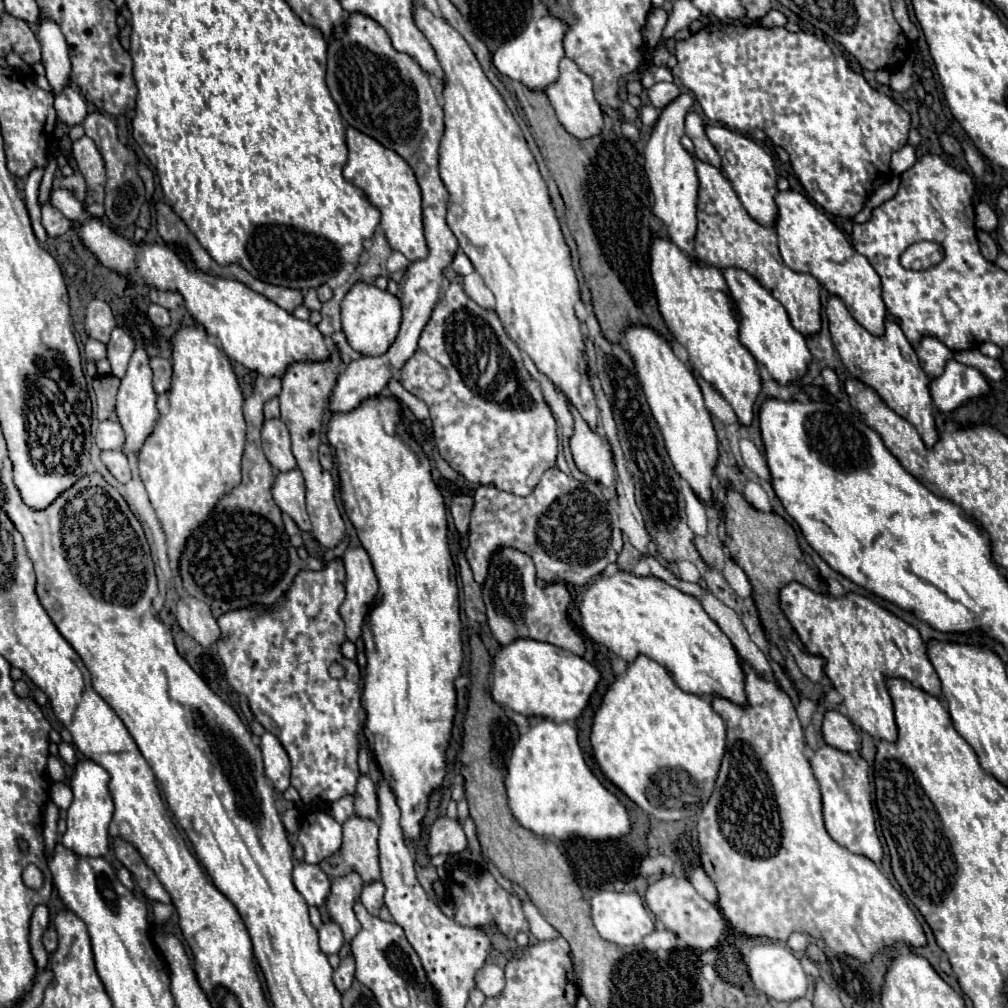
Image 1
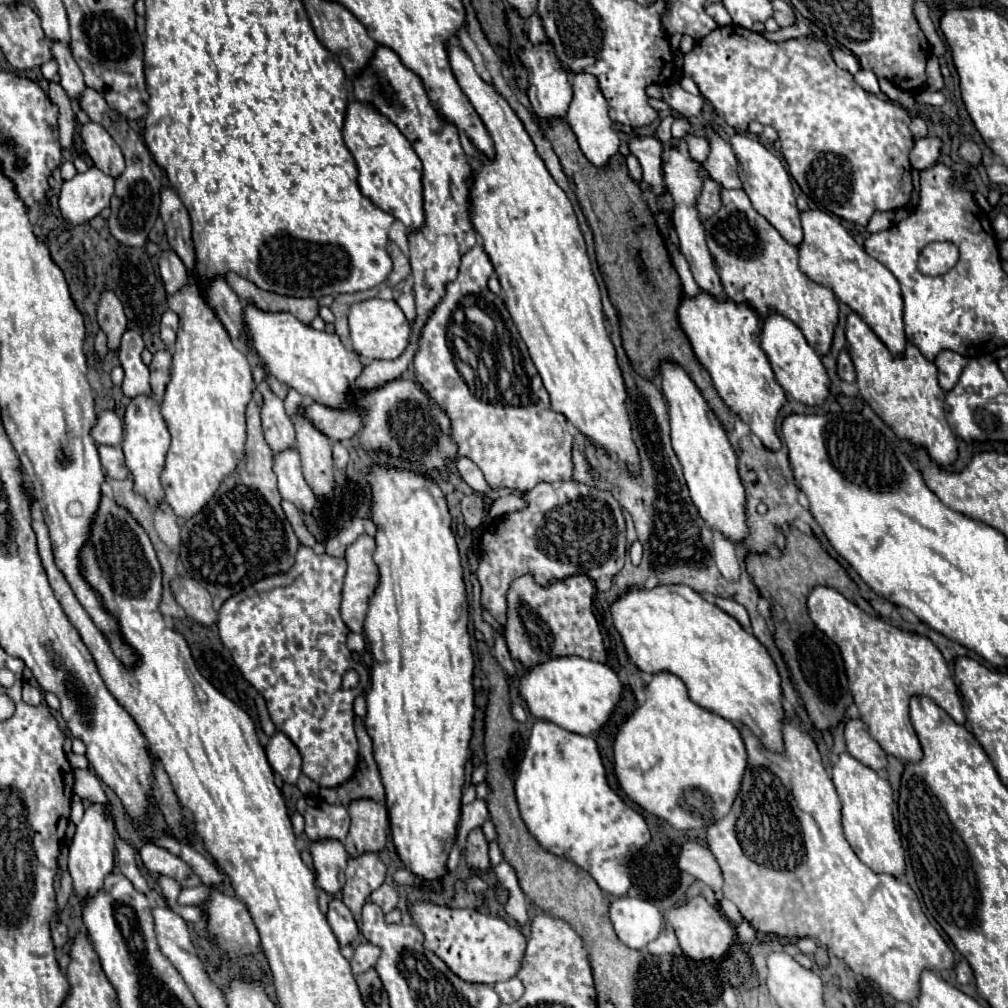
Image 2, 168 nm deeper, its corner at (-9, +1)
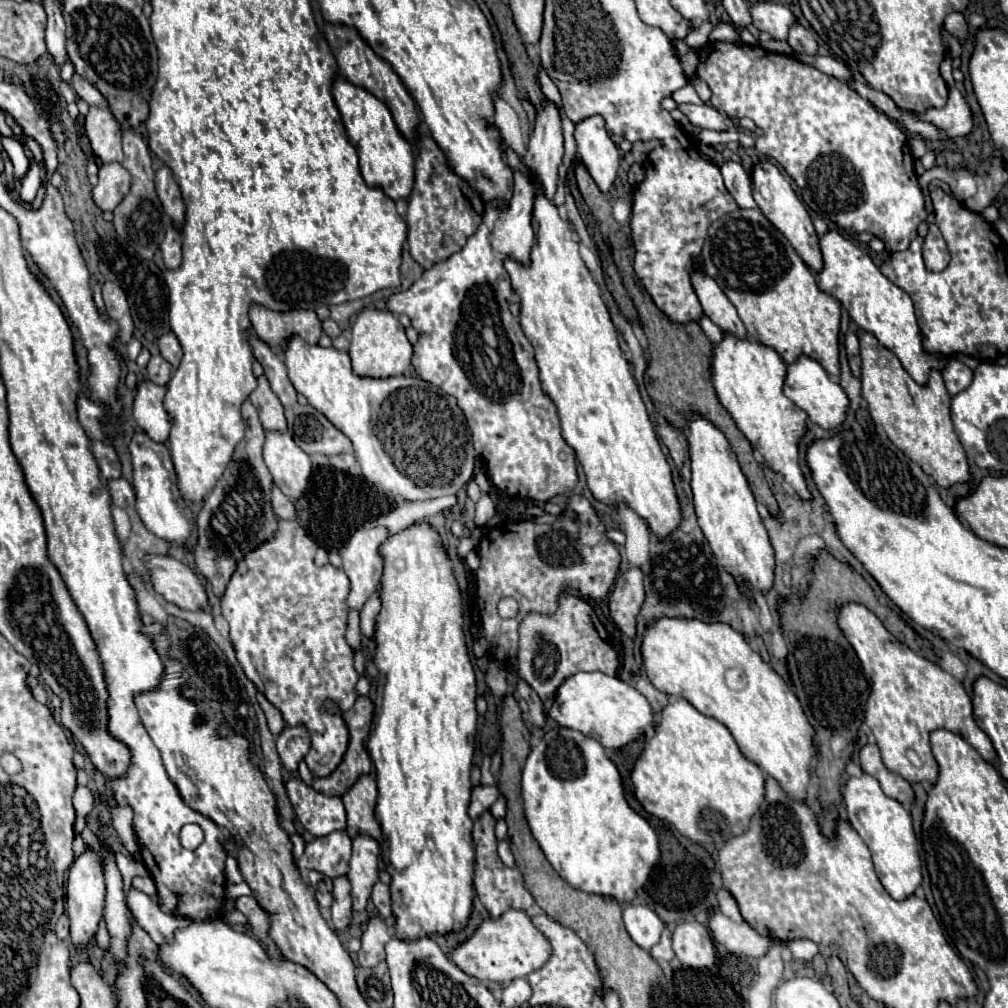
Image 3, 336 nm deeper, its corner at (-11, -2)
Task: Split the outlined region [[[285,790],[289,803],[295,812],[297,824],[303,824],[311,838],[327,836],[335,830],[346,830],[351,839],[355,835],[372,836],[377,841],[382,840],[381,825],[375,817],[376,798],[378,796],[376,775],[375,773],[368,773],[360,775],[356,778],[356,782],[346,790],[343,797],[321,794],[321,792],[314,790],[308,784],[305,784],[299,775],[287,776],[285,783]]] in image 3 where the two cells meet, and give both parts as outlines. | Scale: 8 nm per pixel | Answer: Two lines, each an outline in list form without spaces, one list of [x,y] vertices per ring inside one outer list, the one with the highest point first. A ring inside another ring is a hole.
[[[373,772],[360,775],[343,794],[342,802],[346,811],[345,830],[351,839],[362,834],[372,836],[377,841],[382,840],[381,825],[375,817],[377,796],[376,775]]]
[[[297,774],[287,776],[284,786],[289,803],[295,812],[297,824],[301,826],[301,822],[311,834],[307,836],[311,838],[327,836],[327,834],[331,834],[335,830],[344,830],[346,828],[346,811],[342,797],[321,794],[321,792],[314,790],[310,785],[305,784]]]

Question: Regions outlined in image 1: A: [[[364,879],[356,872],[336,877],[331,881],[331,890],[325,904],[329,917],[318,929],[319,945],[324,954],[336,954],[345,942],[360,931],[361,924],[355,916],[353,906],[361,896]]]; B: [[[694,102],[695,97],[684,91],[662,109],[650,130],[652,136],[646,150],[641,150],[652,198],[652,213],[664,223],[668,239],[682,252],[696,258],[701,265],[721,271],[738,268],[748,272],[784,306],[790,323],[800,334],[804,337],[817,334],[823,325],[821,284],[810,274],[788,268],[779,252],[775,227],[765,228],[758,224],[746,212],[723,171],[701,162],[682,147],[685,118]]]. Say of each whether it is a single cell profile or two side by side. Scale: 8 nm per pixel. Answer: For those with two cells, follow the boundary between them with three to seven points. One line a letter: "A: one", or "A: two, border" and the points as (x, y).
A: two, border (331, 920), (339, 925), (345, 941)
B: two, border (695, 158), (694, 165), (698, 181), (696, 230), (694, 235), (695, 257)

